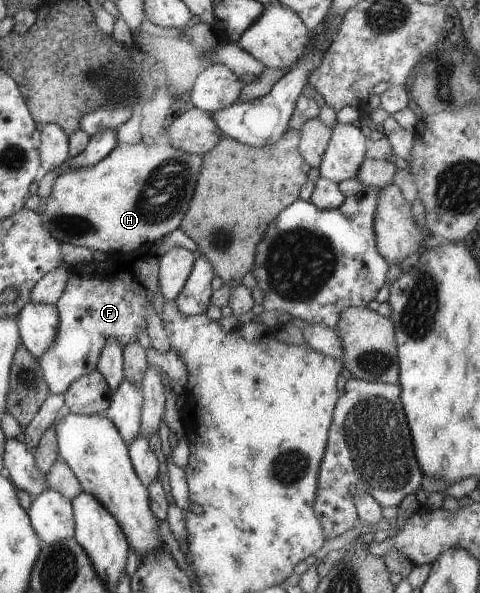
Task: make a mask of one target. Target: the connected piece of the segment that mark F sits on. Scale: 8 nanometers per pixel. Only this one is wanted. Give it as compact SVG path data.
M177 228L146 245L143 250L107 255L104 261L91 260L74 263L74 268L68 267L64 290L54 306L58 313L54 340L36 360L49 394L65 393L74 380L95 370L109 338L122 347L137 342L138 335L147 327L144 303L151 302L159 285L160 253L175 246L196 252L195 242Z

